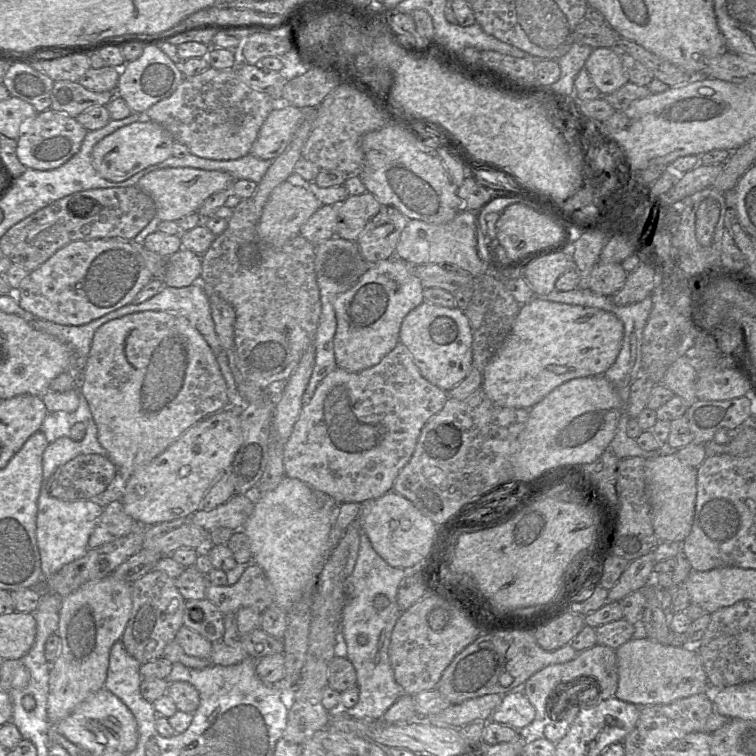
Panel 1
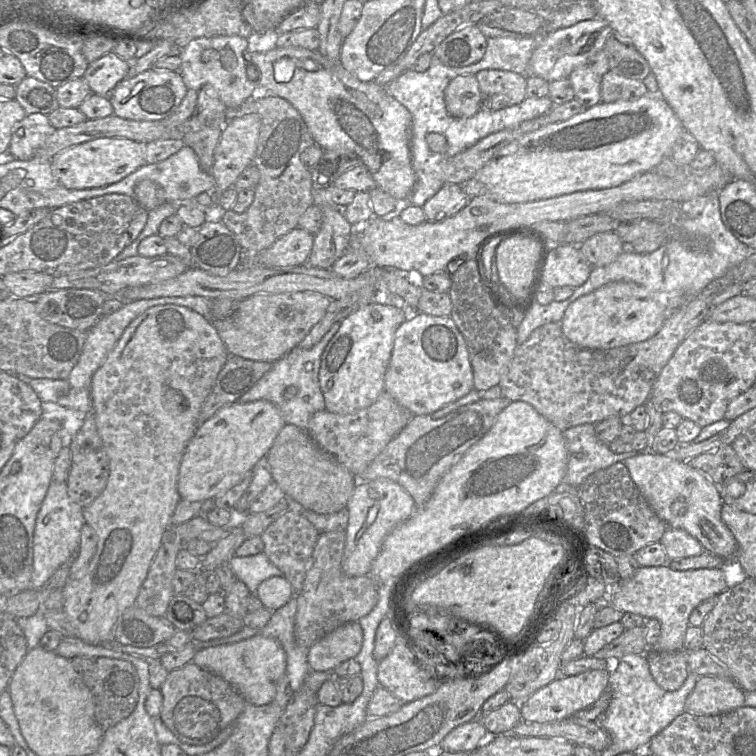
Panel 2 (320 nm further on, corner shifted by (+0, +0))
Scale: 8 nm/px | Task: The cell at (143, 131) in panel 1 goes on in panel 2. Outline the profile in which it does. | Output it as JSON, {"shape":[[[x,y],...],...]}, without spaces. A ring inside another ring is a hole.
{"shape":[[[98,138],[69,147],[51,159],[51,170],[68,189],[100,188],[116,183],[145,163],[145,145],[127,138]]]}

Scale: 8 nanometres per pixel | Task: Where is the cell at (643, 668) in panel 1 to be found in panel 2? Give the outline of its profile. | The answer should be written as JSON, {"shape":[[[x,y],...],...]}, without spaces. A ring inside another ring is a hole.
{"shape":[[[704,675],[685,702],[685,712],[695,715],[717,715],[743,707],[746,692],[733,680]]]}

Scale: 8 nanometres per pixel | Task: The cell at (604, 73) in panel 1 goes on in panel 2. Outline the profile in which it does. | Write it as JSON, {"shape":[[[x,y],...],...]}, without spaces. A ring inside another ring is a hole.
{"shape":[[[588,64],[575,68],[569,79],[575,93],[574,98],[585,108],[588,109],[601,102],[602,76],[593,72]]]}

